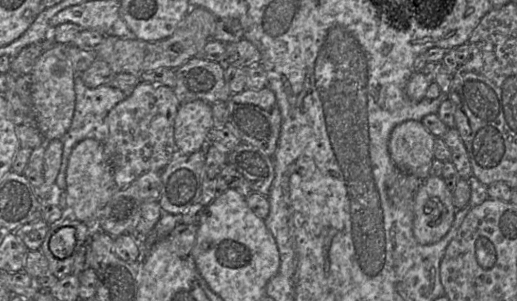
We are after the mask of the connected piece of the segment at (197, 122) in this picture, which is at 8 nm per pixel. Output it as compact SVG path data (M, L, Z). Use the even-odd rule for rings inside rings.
M195 100L180 105L174 129L177 149L184 154L204 150L207 154L213 129L212 104Z

